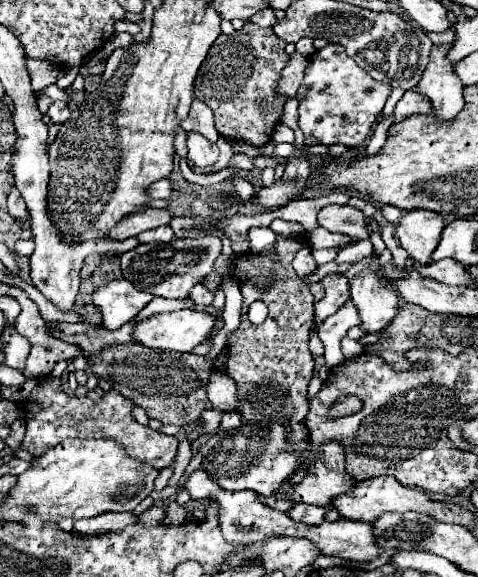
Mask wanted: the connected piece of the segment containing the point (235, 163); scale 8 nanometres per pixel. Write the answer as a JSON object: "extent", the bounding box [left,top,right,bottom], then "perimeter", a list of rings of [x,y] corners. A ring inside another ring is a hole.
{"extent":[227,154,255,172],"perimeter":[[[235,154],[235,156],[231,158],[231,162],[229,162],[229,166],[227,166],[227,168],[247,170],[247,172],[251,172],[255,166],[253,166],[253,160],[251,160],[251,158],[247,158],[247,156],[243,156],[243,154]]]}

